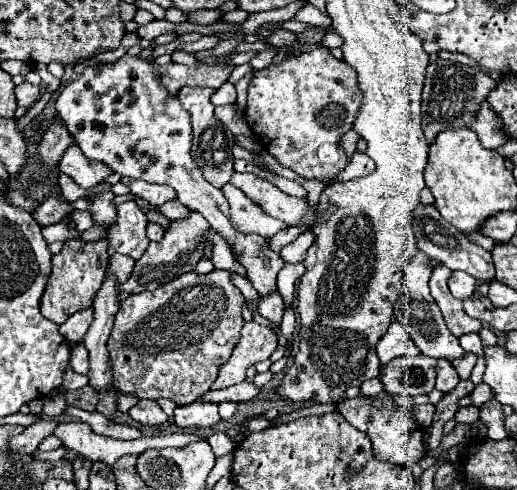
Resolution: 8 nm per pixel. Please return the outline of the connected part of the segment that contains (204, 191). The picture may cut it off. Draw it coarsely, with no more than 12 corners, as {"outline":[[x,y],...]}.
{"outline":[[153,63],[89,65],[55,111],[85,157],[173,187],[277,289],[281,257],[231,227]]}

